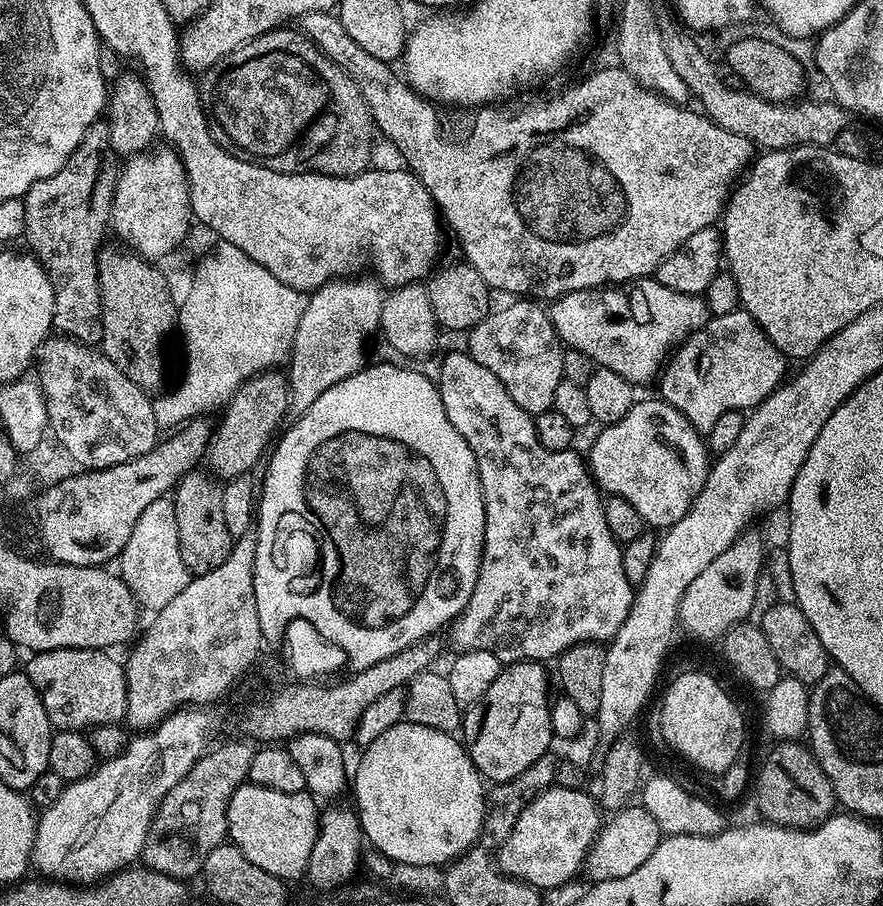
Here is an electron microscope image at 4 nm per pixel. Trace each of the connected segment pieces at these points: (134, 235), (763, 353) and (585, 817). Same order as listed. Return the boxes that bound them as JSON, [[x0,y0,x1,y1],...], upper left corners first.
[[110,147,194,262],[658,312,786,434],[498,788,602,890]]

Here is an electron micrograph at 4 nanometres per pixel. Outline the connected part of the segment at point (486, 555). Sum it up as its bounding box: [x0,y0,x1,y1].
[438,351,634,666]

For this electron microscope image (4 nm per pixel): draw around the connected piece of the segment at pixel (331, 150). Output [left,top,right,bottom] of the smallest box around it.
[219,43,376,176]

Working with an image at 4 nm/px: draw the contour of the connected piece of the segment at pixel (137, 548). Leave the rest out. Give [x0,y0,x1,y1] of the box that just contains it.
[118,497,192,612]

